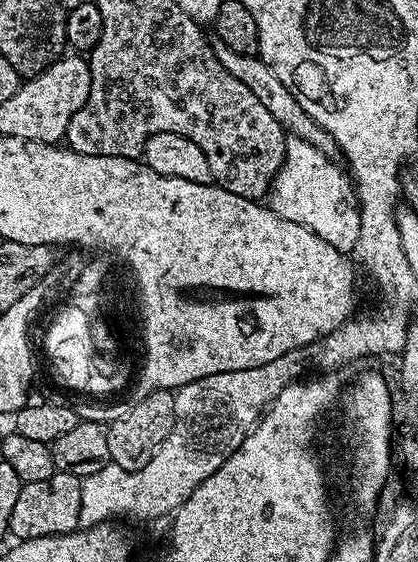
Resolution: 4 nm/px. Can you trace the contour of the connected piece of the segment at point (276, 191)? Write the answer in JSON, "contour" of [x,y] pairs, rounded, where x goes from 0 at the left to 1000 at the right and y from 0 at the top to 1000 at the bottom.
{"contour":[[[689,244],[677,297],[658,308],[644,340],[644,365],[663,384],[737,402],[749,413],[780,420],[797,441],[840,448],[868,415],[859,349],[833,304],[811,302],[806,292],[804,283],[763,270],[730,249]]]}

